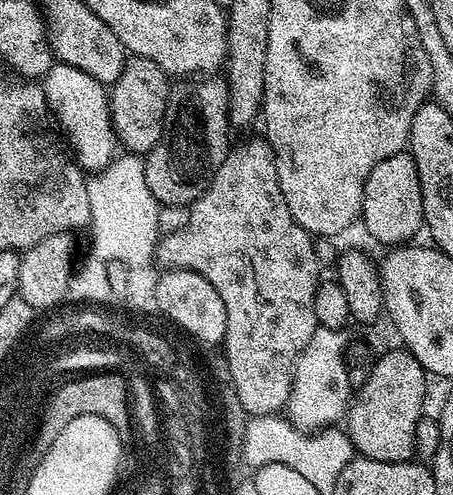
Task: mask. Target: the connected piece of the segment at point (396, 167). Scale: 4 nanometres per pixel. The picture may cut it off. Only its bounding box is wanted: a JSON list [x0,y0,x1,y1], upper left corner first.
[360,151,424,247]

